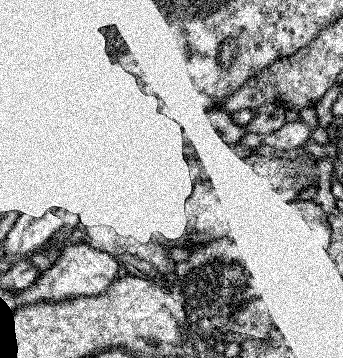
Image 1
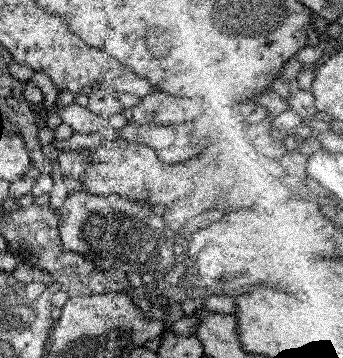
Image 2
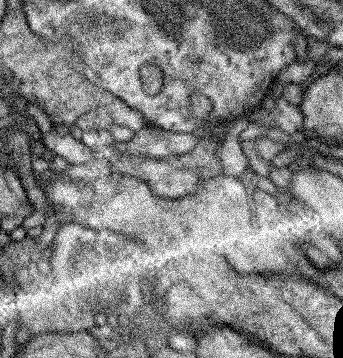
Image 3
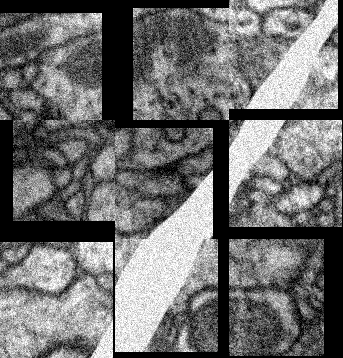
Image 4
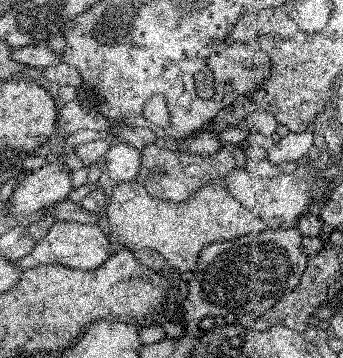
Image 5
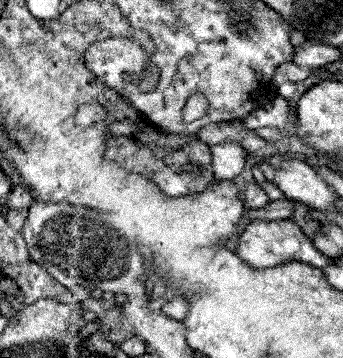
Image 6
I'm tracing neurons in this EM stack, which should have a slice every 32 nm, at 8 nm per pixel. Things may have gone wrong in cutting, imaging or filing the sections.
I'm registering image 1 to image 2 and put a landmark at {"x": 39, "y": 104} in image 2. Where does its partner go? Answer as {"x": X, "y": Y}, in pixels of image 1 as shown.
{"x": 334, "y": 119}

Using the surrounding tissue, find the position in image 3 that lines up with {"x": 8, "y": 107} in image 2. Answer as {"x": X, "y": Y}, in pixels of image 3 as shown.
{"x": 3, "y": 138}

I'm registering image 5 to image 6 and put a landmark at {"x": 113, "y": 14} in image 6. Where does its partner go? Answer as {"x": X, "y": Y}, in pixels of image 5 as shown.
{"x": 243, "y": 22}

